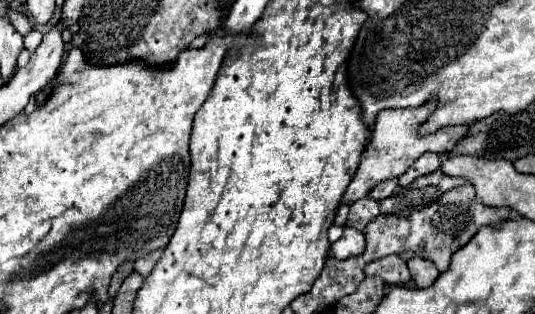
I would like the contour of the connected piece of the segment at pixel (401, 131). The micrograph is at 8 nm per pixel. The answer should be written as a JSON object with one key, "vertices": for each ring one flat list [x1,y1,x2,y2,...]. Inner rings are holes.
{"vertices":[[429,101,429,105,415,107,415,109,385,109,377,115,375,125,373,125,373,135,371,135,369,143,365,145,359,169,341,199,343,205,353,205,361,197,369,195,369,191,379,181,385,181,389,177,401,177,413,165,413,161,417,157,421,157,423,153,427,153,427,151,445,153,445,149,451,149,453,141,457,141,457,137,461,137,461,133,465,133,465,125,461,125,461,127,445,127,445,129,439,129,437,133,425,135,425,137,419,135,417,125,421,121,425,121,425,117,429,117,429,113,433,113,433,101]]}

